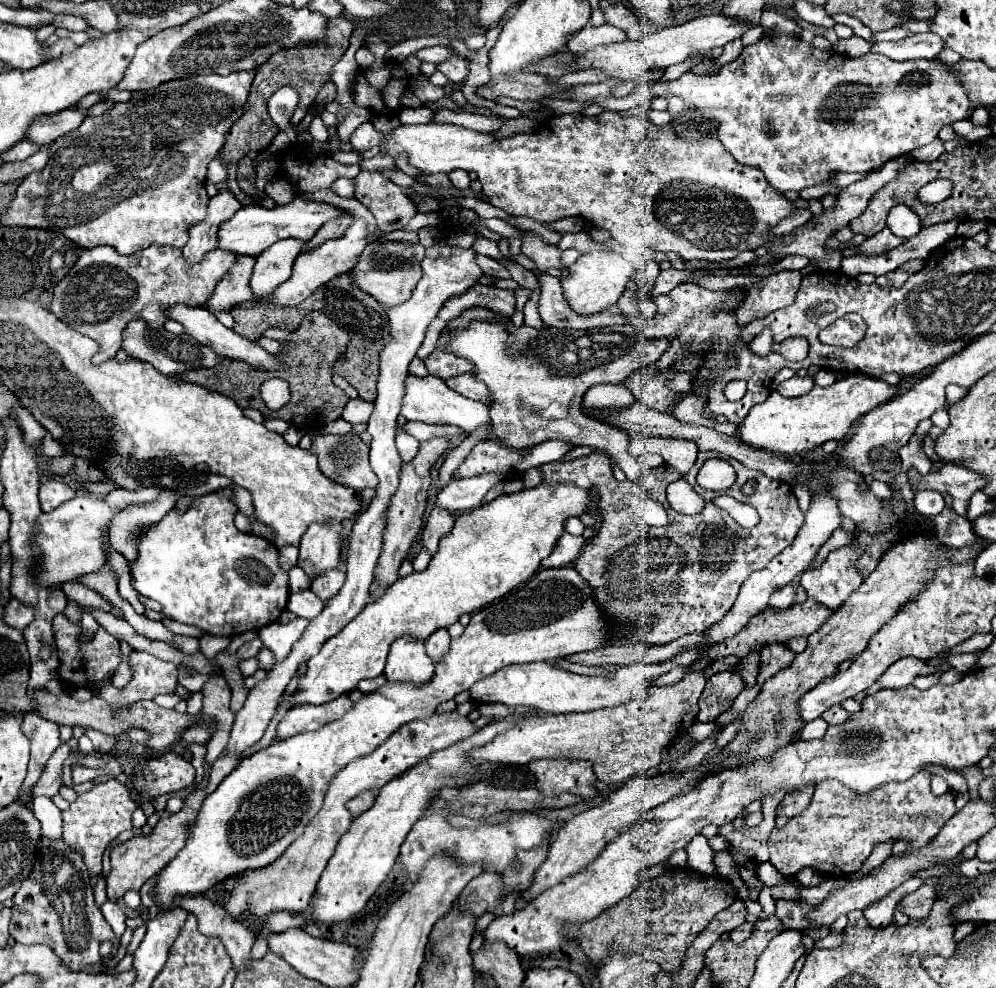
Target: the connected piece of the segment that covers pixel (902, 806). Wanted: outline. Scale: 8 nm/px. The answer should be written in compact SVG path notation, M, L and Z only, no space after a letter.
M921 771L909 781L893 781L867 795L853 793L849 787L841 785L841 781L817 783L809 807L795 815L783 829L773 829L769 837L771 865L787 877L793 877L805 867L833 877L853 875L861 869L877 843L907 839L911 841L909 849L925 845L957 813L955 799L949 793L941 797L931 793L929 777L927 771Z

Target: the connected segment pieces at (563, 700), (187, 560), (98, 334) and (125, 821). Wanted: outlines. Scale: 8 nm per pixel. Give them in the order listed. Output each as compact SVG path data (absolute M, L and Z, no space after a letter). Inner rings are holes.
M689 649L681 655L677 655L673 661L667 661L663 665L647 665L647 663L633 663L629 667L617 667L611 673L611 679L603 677L587 677L587 675L575 675L563 669L553 667L551 663L525 663L525 665L509 665L507 669L499 669L491 677L485 677L477 681L469 693L471 701L475 703L503 703L503 705L525 705L525 707L537 707L547 713L573 713L573 711L593 711L601 707L615 707L629 697L633 697L637 691L643 691L649 687L651 679L667 673L669 669L677 665L691 665L697 661L697 651Z
M219 489L215 493L209 493L209 495L203 495L203 497L197 497L193 501L193 505L189 507L187 513L179 515L175 509L169 511L157 525L153 525L151 529L145 531L145 535L141 537L141 543L139 543L139 557L133 565L133 587L135 591L139 591L141 595L145 597L151 597L155 599L157 603L161 603L161 613L167 617L167 619L173 619L173 621L179 621L179 623L185 623L185 625L195 625L197 629L201 629L203 633L209 633L209 635L219 635L219 637L235 637L235 635L241 635L245 631L257 631L269 623L275 623L281 615L281 611L287 607L287 599L289 599L289 575L281 569L279 565L279 551L277 547L263 539L263 537L257 537L257 535L251 535L251 533L241 533L235 525L233 525L233 515L237 511L237 507L231 503L231 491L229 489Z
M109 245L85 249L71 271L55 285L53 291L53 303L51 313L55 313L63 323L71 325L75 331L95 339L101 345L101 351L95 355L93 363L103 363L117 355L123 341L123 329L133 319L143 319L147 327L163 329L165 321L169 321L167 313L171 305L189 305L189 307L201 307L211 297L215 285L227 275L227 271L237 263L237 255L225 253L221 249L213 249L205 253L205 257L199 263L185 261L181 249L167 247L167 245L149 245L147 249L133 253L133 255L119 255Z
M113 779L103 785L93 785L93 789L87 793L77 795L71 807L63 811L63 841L69 845L69 849L81 853L91 875L99 875L103 851L119 837L119 833L133 827L131 815L135 809L137 805L133 803L129 789Z

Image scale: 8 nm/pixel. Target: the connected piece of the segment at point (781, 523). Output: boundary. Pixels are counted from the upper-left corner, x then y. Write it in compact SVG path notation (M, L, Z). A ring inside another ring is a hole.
M703 451L697 455L697 463L695 467L687 473L687 475L679 475L675 469L660 466L657 468L645 470L643 472L643 481L658 484L636 484L629 481L625 474L617 466L617 477L609 469L603 469L603 453L591 453L587 457L579 457L567 463L547 463L541 465L541 473L543 473L543 483L559 483L559 481L571 481L577 483L581 487L587 489L595 489L599 493L599 501L597 501L597 515L601 515L601 523L599 529L595 529L595 537L581 549L577 561L575 561L575 569L577 573L587 581L587 585L593 589L593 597L597 601L597 607L603 611L605 621L611 625L611 631L615 635L615 639L619 643L647 643L647 645L665 645L673 639L679 639L687 633L693 631L705 631L709 629L709 625L715 625L717 621L721 621L721 617L725 617L725 613L733 607L733 601L737 599L739 587L743 585L743 581L757 569L765 569L769 565L769 561L781 553L797 535L797 531L803 525L803 513L799 513L797 507L797 497L793 495L793 489L789 485L781 485L775 481L769 481L761 471L753 471L743 467L741 463L737 463L735 459L729 457L721 457L715 451ZM709 457L721 457L725 459L735 471L737 471L737 481L725 491L727 495L735 497L741 503L753 505L761 517L761 523L755 525L753 529L741 529L735 521L729 521L725 511L719 509L717 505L713 505L713 497L717 497L715 491L705 491L697 485L695 477L697 477L697 467L703 465L703 461L707 461ZM673 479L685 479L691 487L695 487L695 491L699 495L705 497L705 501L709 501L705 505L705 509L699 515L681 515L677 513L669 501L667 501L666 489L667 485ZM749 479L757 479L757 491L755 495L745 497L741 493L741 485ZM641 486L645 486L648 490L648 499L663 503L663 507L669 513L671 525L669 527L651 527L643 521L643 490ZM641 617L651 617L653 625L651 629L639 629L637 623L641 621Z

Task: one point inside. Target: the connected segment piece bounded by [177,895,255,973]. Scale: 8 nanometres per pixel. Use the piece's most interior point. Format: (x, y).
(213, 921)

